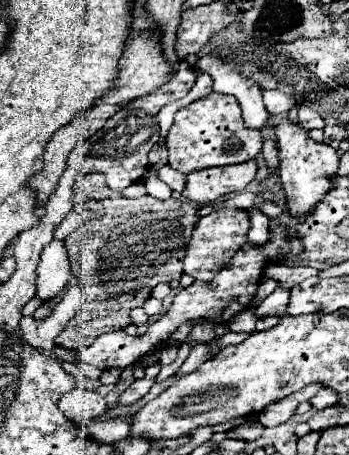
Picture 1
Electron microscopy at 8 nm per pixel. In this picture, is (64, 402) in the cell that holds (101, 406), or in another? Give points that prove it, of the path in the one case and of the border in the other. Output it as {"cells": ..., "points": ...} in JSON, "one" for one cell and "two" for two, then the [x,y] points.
{"cells":"one","points":[[82,405]]}

